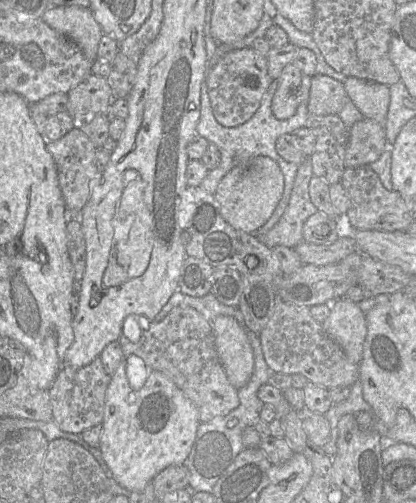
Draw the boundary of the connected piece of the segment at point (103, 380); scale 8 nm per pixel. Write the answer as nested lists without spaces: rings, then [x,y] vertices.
[[[97,357],[82,368],[63,366],[48,390],[53,420],[64,432],[81,434],[84,430],[101,424],[104,417],[105,399],[111,381]]]

